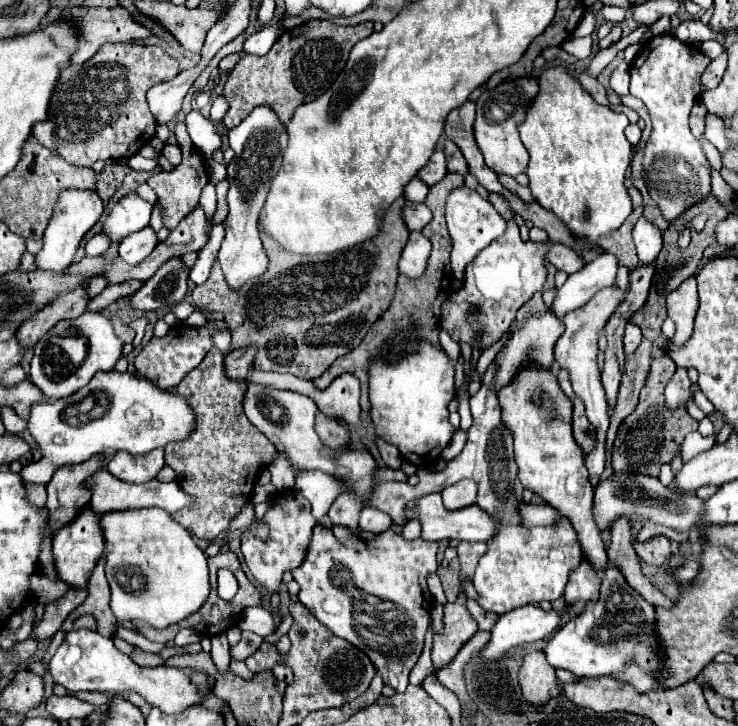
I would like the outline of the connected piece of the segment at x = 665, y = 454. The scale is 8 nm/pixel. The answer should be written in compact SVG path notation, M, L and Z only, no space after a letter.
M669 356L653 358L647 384L639 396L639 404L619 426L619 432L613 444L613 470L615 472L639 472L647 476L659 476L659 466L669 464L675 458L685 434L697 430L697 422L687 414L685 406L671 410L665 404L663 392L673 374L675 374L675 362L671 362Z

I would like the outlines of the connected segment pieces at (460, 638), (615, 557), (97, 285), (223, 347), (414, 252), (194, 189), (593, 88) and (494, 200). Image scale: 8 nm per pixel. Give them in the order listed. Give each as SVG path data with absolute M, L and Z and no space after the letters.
M459 584L459 598L445 608L445 630L433 638L433 666L435 670L449 664L459 648L477 632L477 622L467 610L467 596Z
M617 520L617 524L613 524L613 532L611 532L611 546L607 550L609 560L621 568L621 572L625 574L627 582L653 606L671 606L671 600L661 594L643 574L641 574L641 560L637 558L635 550L633 550L633 540L631 540L631 530L629 524L625 520Z
M97 276L97 278L93 278L89 284L87 284L87 290L85 290L85 296L87 296L87 300L91 300L93 296L97 296L103 288L107 286L107 282L105 282L105 278L101 278L101 276Z
M215 330L215 332L213 332L213 342L215 342L215 346L219 346L219 350L221 350L223 354L229 354L229 346L231 343L229 330Z
M411 232L409 242L403 248L403 254L399 260L399 274L405 274L411 280L421 278L427 268L431 250L432 244L427 236L423 236L421 232Z
M177 122L175 124L175 136L177 136L177 142L179 142L179 148L183 152L183 162L171 170L171 172L157 172L153 174L147 184L157 192L157 200L161 202L163 206L163 220L165 220L165 228L173 230L187 214L191 214L197 206L199 206L199 196L201 196L201 190L203 186L209 182L209 170L207 170L207 162L205 158L197 152L197 148L193 146L189 134L187 134L187 128L183 122Z
M581 74L579 80L581 80L583 88L585 88L593 98L595 98L595 102L599 102L599 104L603 104L603 106L609 106L607 92L605 92L603 84L601 84L597 78L593 78L593 76L589 76L589 74Z
M491 194L489 196L489 202L495 206L495 210L505 218L505 220L511 220L513 216L515 216L515 212L513 212L513 208L509 206L509 202L507 202L507 198L505 196L499 196L499 194Z

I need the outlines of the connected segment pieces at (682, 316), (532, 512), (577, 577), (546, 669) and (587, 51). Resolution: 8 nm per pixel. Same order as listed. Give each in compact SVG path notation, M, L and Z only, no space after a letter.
M695 276L687 278L677 290L667 296L667 316L675 322L675 344L685 344L693 332L693 320L697 314L697 282Z
M519 504L521 522L527 528L533 526L555 526L563 516L549 504Z
M583 556L581 564L571 572L571 578L567 582L565 602L575 606L581 602L595 600L595 592L599 592L599 580L601 580L601 574Z
M535 650L523 658L519 668L519 686L525 704L545 706L551 698L559 696L555 670L547 664L541 650Z
M591 36L571 38L571 40L565 40L561 44L561 48L567 50L569 54L573 54L573 56L591 56L591 52L593 52L593 38Z

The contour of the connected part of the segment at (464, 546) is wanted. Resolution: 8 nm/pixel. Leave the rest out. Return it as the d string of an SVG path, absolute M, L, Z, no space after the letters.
M461 542L457 546L457 552L459 552L459 562L461 562L459 580L465 580L465 578L471 580L479 558L487 552L487 544L483 544L483 542Z

